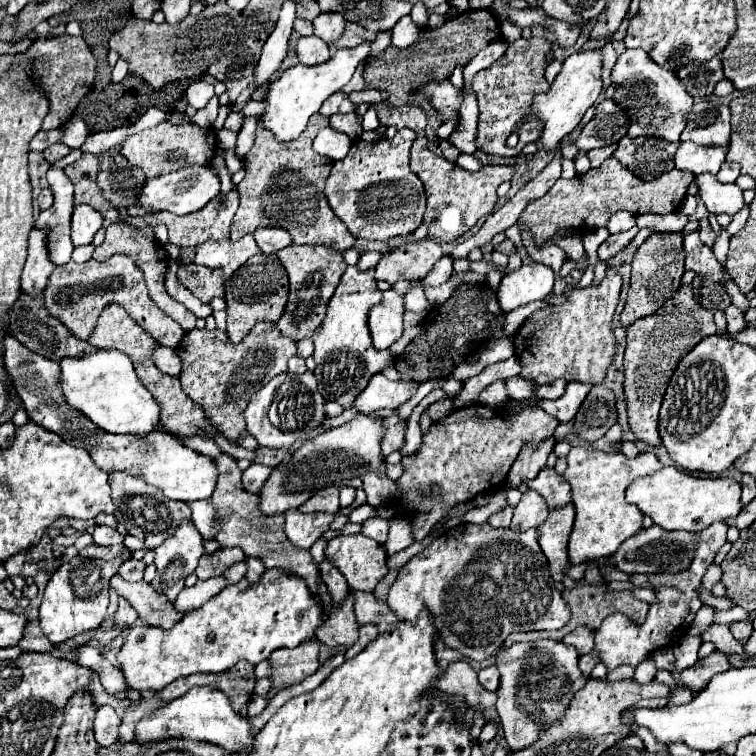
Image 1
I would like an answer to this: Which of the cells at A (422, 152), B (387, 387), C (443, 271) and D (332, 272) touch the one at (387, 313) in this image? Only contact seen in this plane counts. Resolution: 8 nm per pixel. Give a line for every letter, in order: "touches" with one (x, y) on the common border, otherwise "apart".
A: apart
B: apart
C: apart
D: apart

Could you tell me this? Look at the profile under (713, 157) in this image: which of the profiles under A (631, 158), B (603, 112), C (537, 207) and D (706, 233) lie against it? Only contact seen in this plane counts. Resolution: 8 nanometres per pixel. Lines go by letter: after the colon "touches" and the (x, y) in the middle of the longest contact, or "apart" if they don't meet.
A: touches (674, 154)
B: apart
C: touches (685, 171)
D: apart

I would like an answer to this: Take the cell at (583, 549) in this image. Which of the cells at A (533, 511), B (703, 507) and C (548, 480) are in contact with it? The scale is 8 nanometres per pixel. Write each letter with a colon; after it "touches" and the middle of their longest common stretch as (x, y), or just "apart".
A: apart
B: touches (631, 483)
C: touches (570, 488)

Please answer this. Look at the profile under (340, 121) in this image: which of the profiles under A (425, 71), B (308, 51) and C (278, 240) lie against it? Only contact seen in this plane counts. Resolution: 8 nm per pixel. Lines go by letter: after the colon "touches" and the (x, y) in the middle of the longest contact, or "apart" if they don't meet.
A: apart
B: apart
C: apart

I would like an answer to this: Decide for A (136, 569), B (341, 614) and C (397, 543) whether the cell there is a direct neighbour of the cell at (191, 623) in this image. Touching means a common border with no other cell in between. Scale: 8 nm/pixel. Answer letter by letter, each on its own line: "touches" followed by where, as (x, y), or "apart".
A: apart
B: touches (319, 626)
C: apart

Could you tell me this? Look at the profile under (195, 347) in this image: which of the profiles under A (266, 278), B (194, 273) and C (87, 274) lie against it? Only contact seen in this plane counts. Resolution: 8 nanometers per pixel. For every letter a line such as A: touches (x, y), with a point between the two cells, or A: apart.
A: touches (246, 334)
B: apart
C: touches (180, 340)

